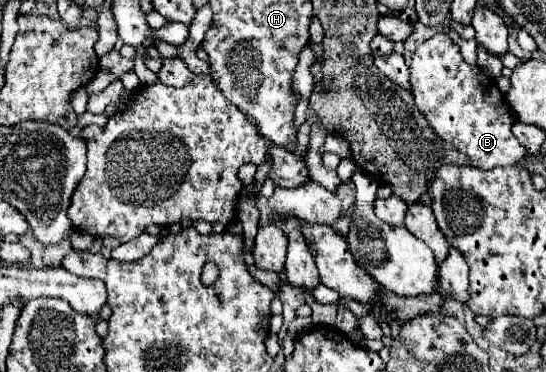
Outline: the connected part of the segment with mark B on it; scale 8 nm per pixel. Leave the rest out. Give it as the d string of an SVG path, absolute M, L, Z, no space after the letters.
M436 33L414 51L410 63L410 85L414 89L412 95L416 107L424 113L438 137L468 155L472 167L508 167L516 165L516 161L526 155L526 149L522 149L512 133L516 117L510 107L504 107L504 95L480 67L468 65L462 59L458 45L452 43L448 35Z

